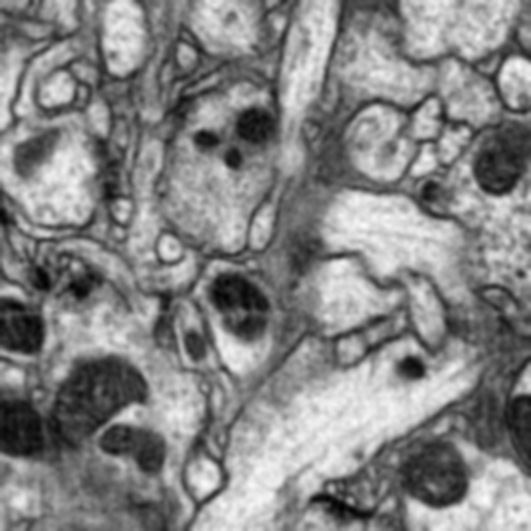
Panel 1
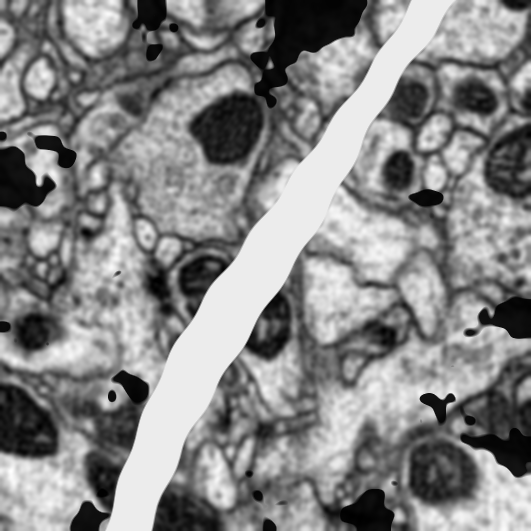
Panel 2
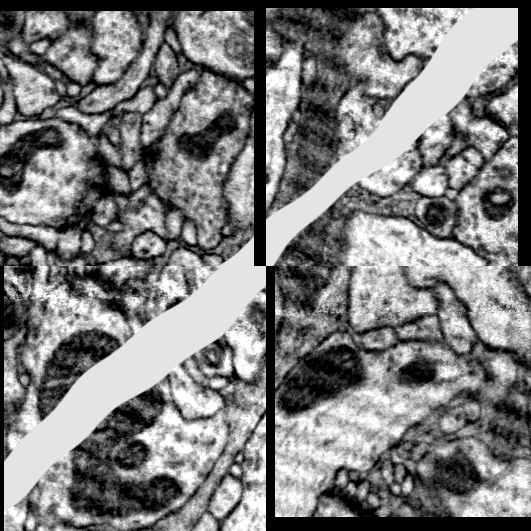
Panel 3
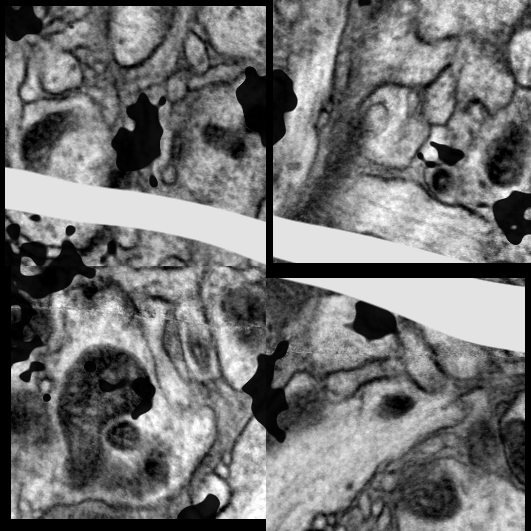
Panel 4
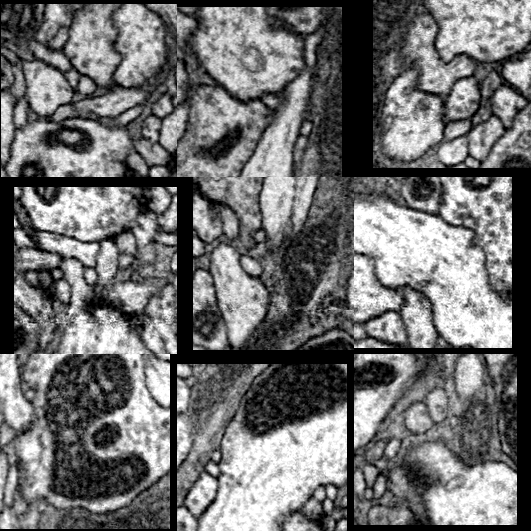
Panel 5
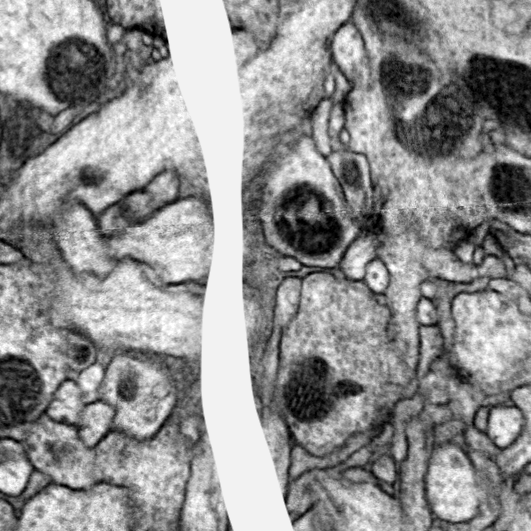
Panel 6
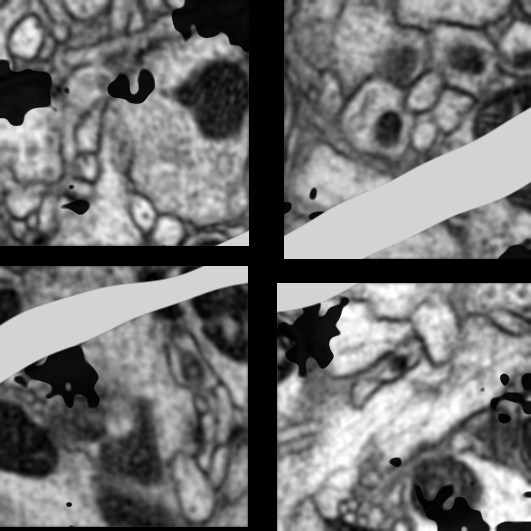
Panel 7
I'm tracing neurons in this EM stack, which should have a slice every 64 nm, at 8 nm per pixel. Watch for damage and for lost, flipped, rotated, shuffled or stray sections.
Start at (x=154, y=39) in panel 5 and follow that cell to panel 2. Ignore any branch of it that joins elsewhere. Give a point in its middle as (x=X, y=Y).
(x=94, y=21)

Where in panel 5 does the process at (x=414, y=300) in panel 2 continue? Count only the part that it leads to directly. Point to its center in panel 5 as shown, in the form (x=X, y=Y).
(x=417, y=313)

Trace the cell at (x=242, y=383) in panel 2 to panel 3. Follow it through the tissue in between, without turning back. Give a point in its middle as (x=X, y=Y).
(x=215, y=359)

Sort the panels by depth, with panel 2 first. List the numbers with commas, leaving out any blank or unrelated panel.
2, 7, 6, 1, 4, 3, 5

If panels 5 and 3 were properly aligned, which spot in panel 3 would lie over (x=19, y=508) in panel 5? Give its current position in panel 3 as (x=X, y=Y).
(x=42, y=524)

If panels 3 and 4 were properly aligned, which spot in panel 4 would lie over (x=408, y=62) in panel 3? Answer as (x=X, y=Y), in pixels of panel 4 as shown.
(x=448, y=46)

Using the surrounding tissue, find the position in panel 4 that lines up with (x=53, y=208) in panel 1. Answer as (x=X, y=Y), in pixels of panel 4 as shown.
(x=55, y=229)

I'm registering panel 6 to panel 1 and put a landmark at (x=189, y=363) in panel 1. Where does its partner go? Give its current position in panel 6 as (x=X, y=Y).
(x=359, y=160)

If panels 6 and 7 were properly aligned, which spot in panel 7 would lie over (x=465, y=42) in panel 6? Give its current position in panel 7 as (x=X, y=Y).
(x=52, y=491)

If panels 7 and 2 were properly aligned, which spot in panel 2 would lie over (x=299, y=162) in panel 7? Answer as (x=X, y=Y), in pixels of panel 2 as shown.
(x=270, y=177)

